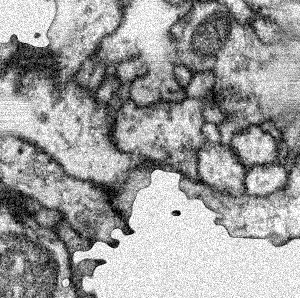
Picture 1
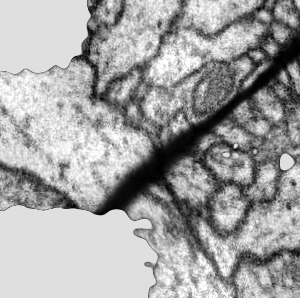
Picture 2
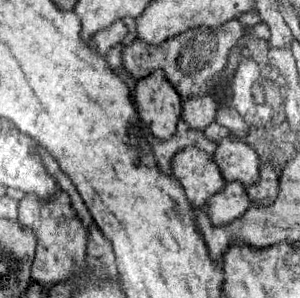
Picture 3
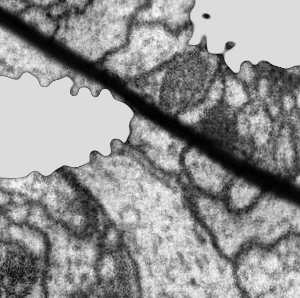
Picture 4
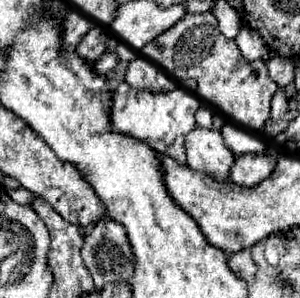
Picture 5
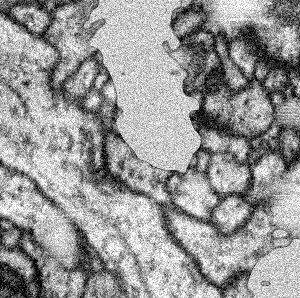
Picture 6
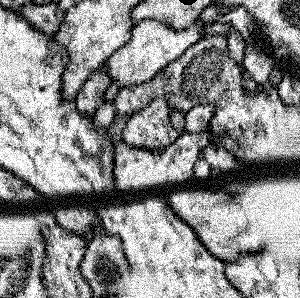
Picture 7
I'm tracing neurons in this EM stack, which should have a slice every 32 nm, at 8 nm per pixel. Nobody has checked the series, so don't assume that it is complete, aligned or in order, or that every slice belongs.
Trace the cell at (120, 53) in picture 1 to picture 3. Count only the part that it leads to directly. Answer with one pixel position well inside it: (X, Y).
(179, 11)

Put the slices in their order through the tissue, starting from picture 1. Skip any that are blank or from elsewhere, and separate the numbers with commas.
1, 5, 7, 6, 4, 2, 3

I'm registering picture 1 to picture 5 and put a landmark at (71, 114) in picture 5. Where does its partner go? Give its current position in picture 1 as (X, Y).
(78, 138)

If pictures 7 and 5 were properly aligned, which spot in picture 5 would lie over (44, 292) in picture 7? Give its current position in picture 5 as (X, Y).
(46, 278)

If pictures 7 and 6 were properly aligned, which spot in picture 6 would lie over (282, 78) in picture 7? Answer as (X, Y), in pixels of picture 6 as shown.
(268, 70)

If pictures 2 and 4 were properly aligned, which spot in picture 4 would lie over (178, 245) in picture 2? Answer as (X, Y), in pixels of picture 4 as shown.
(182, 221)

